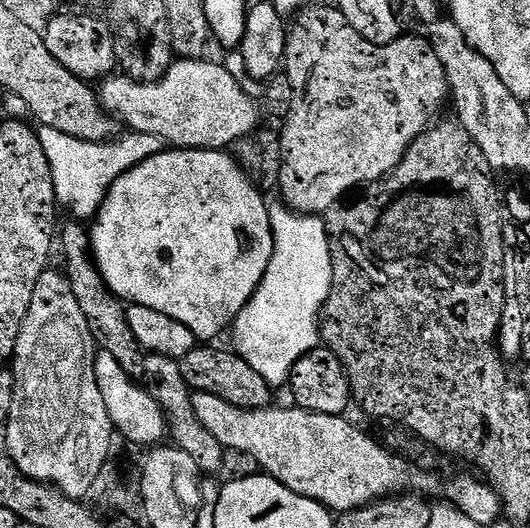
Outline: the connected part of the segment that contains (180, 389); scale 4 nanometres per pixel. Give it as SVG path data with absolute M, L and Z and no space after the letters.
M149 352L144 358L143 384L148 390L148 394L157 401L164 412L166 422L166 433L171 444L177 449L186 451L194 463L198 463L201 474L216 475L224 465L226 450L210 431L206 431L206 426L194 415L194 403L192 402L193 388L188 384L188 380L182 375L180 362L175 357L167 357L161 353Z

